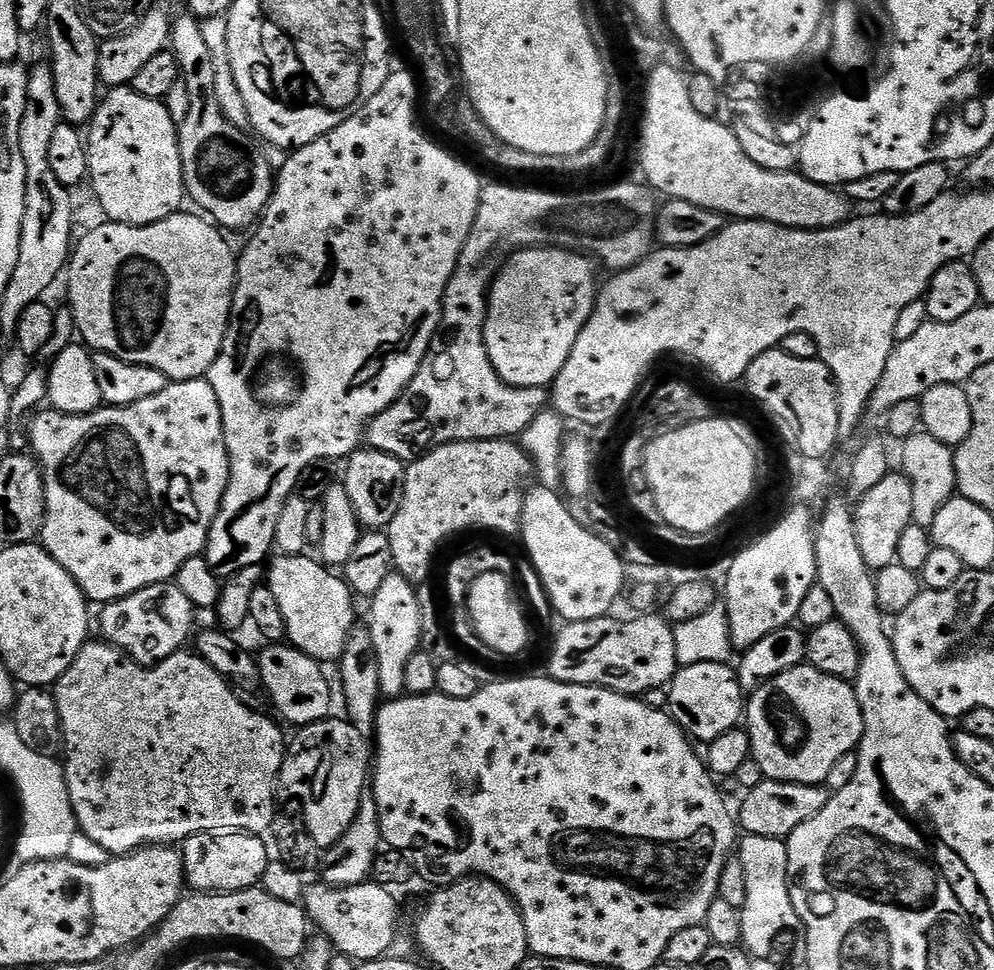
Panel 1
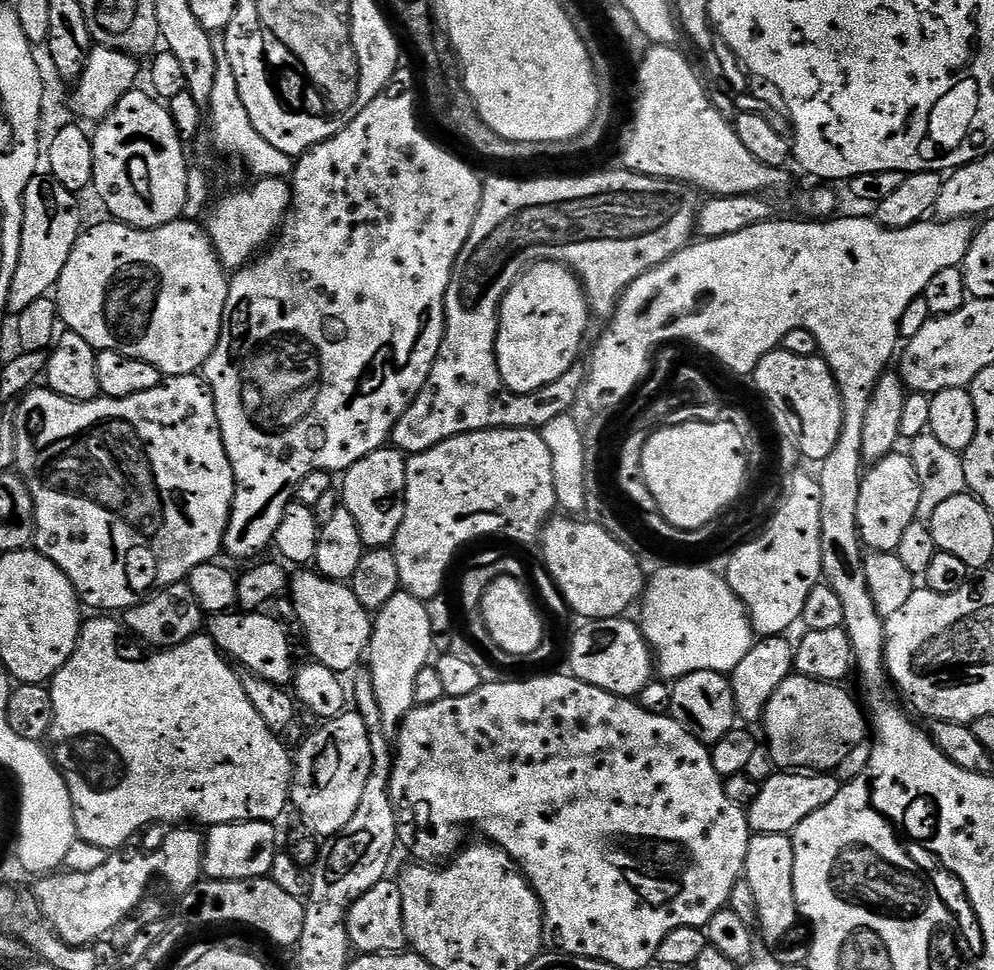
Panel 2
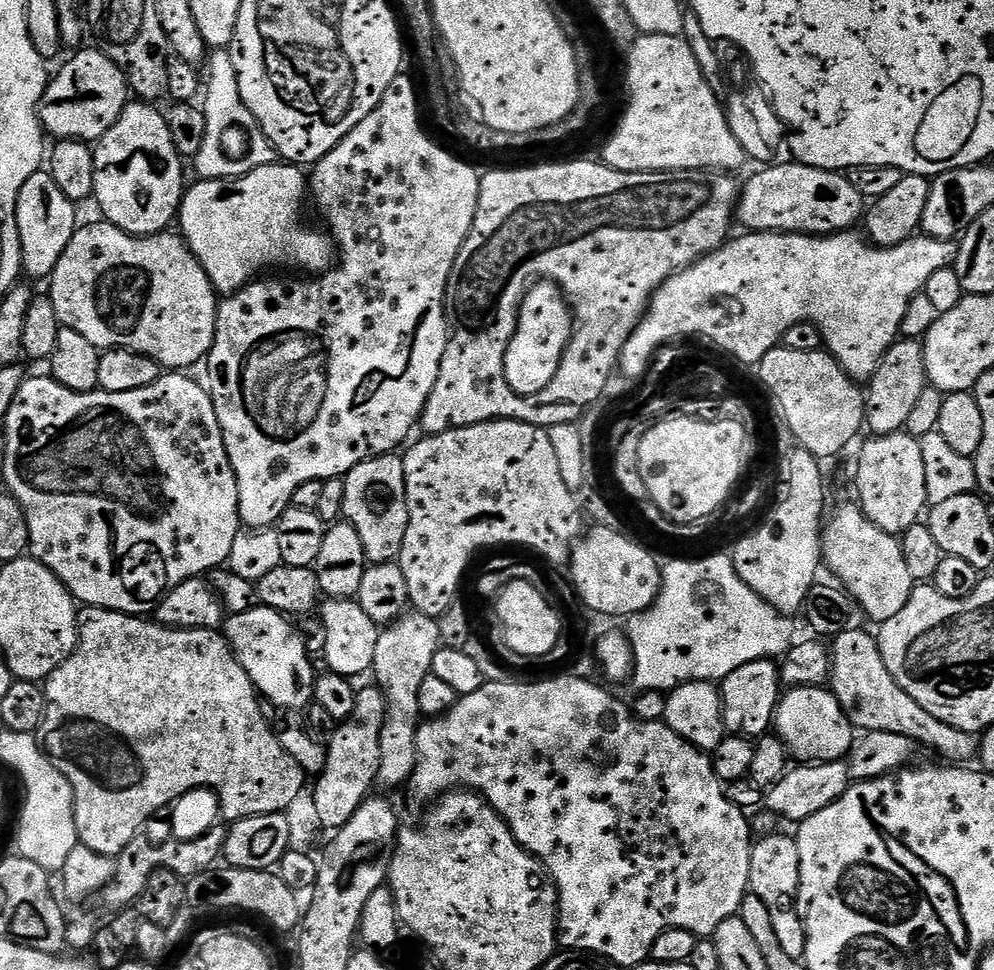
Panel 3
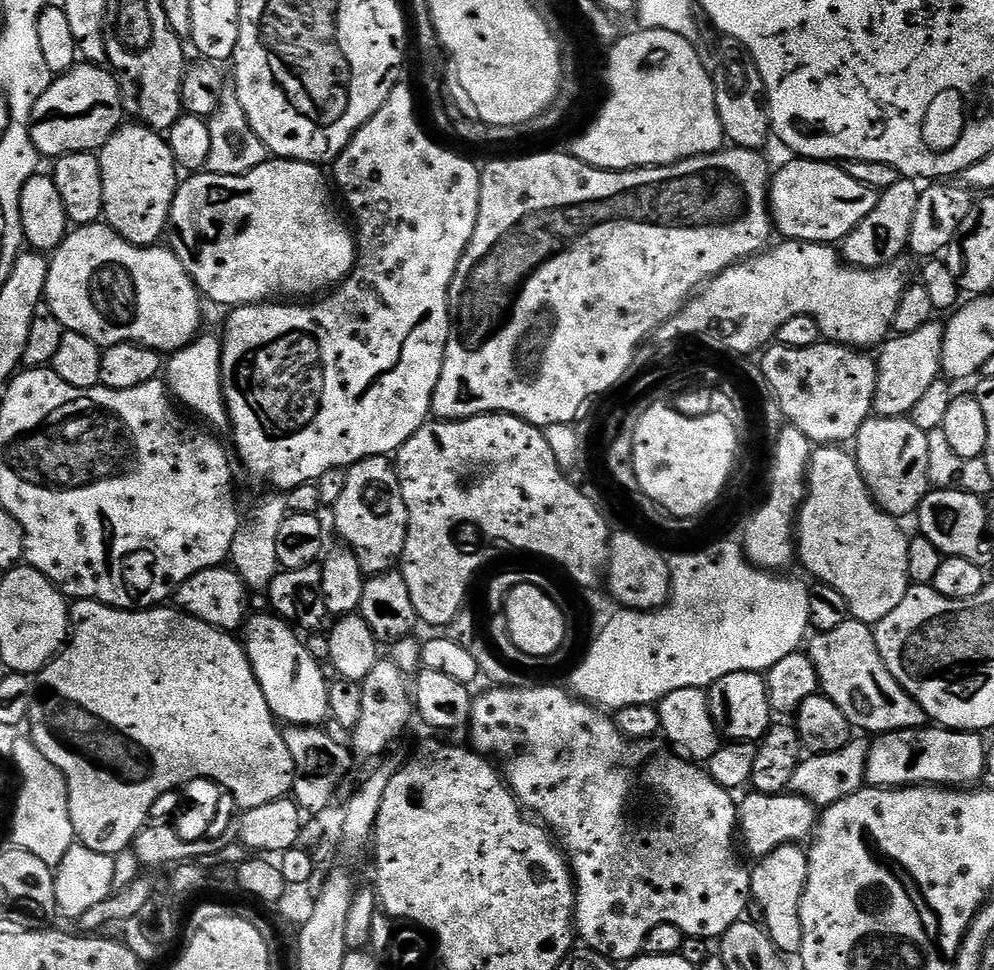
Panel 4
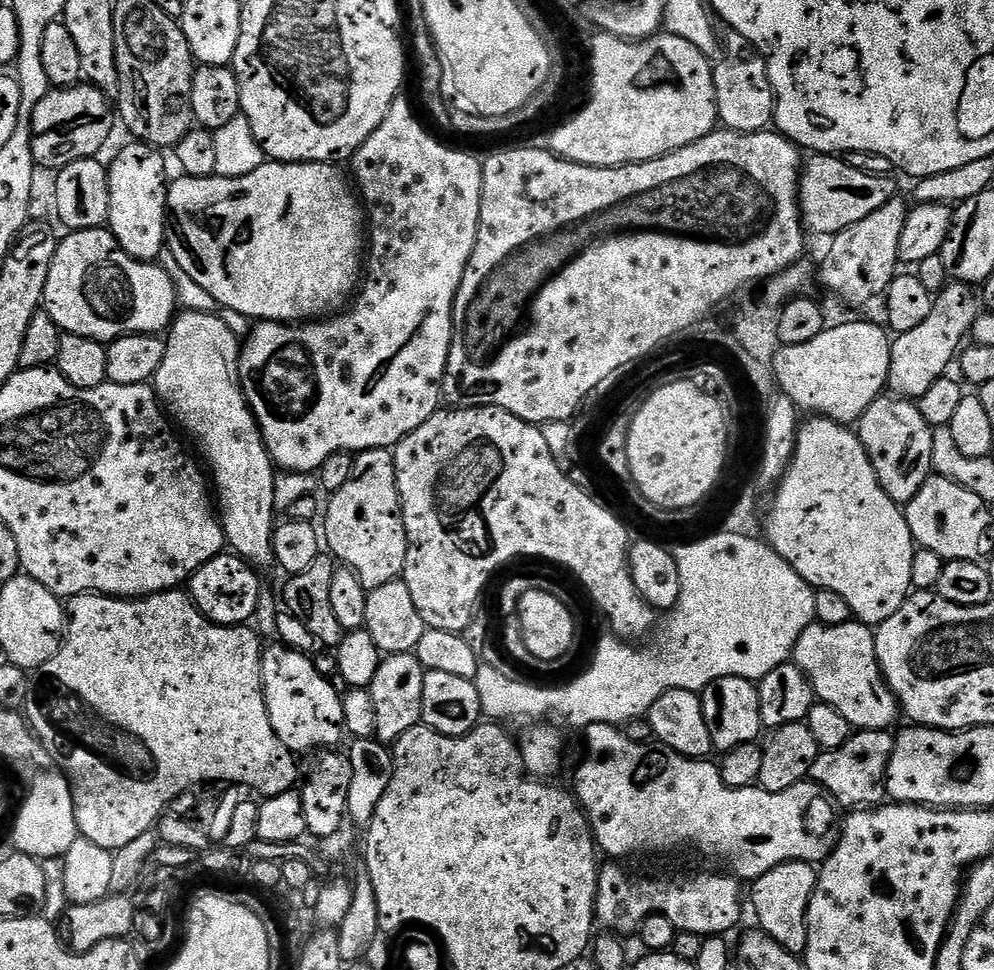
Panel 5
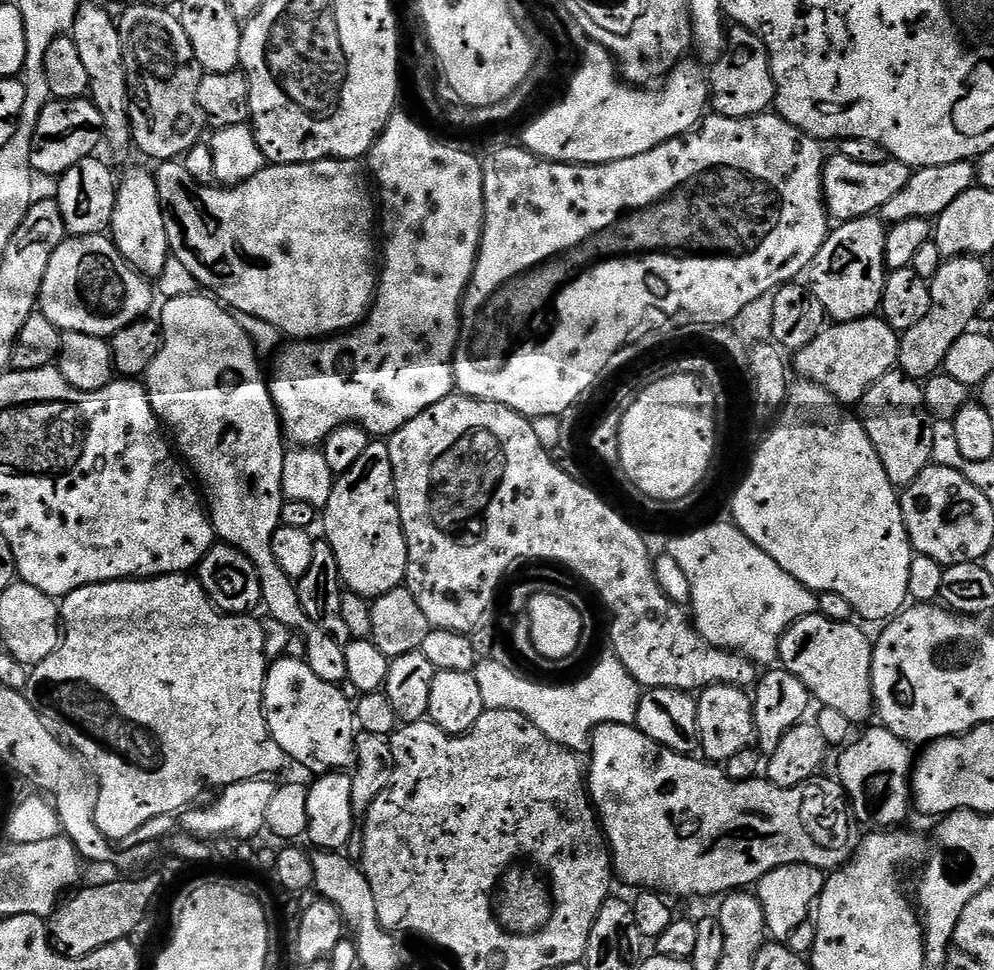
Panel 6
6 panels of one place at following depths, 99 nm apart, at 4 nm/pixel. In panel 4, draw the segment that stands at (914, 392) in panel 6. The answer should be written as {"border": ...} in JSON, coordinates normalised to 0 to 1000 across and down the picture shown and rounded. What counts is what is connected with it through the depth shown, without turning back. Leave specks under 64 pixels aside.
{"border":[[[881,429],[863,443],[859,455],[861,479],[881,521],[891,530],[908,534],[925,529],[926,520],[936,506],[936,456],[934,446],[924,443],[915,431]]]}

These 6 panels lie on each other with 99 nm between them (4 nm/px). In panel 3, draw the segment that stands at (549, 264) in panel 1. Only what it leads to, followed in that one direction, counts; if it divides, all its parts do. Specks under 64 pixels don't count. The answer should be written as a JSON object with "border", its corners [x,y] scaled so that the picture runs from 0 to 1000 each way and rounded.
{"border":[[[544,291],[535,294],[525,311],[517,346],[513,348],[513,357],[509,361],[507,385],[509,394],[513,394],[513,402],[523,408],[541,406],[541,402],[549,402],[553,390],[561,386],[561,377],[575,347],[576,333],[575,320],[560,293]]]}

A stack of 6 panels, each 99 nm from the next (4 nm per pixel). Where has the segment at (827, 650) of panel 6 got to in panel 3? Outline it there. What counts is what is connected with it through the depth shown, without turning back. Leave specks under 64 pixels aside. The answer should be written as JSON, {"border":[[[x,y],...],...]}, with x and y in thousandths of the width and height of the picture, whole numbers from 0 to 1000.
{"border":[[[864,645],[844,652],[836,661],[837,695],[835,711],[843,720],[847,732],[852,736],[862,752],[869,755],[894,755],[910,759],[923,768],[931,767],[939,771],[946,779],[951,779],[954,786],[978,786],[984,779],[984,763],[981,758],[972,753],[964,753],[948,740],[940,740],[940,736],[932,736],[903,703],[891,691],[891,682],[887,682],[885,665],[882,657],[868,652]]]}

